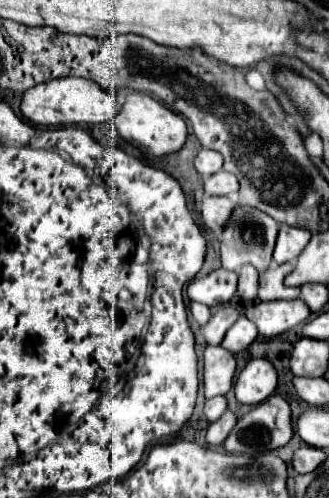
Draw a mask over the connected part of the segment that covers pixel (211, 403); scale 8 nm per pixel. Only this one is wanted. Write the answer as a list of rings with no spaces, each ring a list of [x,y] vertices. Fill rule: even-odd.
[[[221,395],[205,401],[205,417],[209,419],[209,423],[217,421],[225,413],[225,409],[227,409],[227,399]]]

